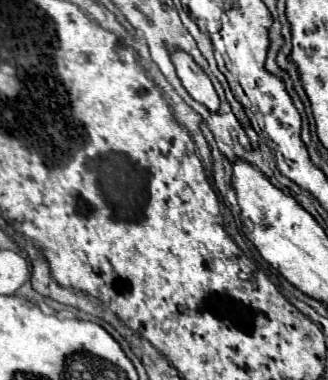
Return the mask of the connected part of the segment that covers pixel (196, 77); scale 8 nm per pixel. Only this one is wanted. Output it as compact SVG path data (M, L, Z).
M172 52L172 64L176 64L176 74L188 94L204 104L210 112L216 112L220 106L218 94L206 72L192 60L192 56L188 56L186 52Z

